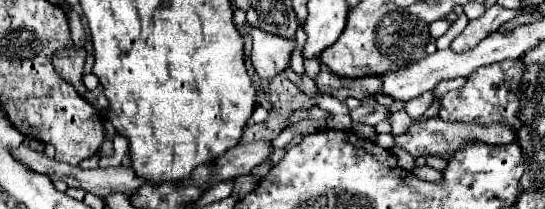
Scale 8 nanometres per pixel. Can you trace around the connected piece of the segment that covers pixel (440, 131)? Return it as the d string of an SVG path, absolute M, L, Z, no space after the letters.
M438 116L428 118L424 122L412 122L408 126L408 130L402 136L394 138L394 144L398 148L404 148L406 152L410 152L414 158L418 156L440 156L444 160L452 158L452 154L456 154L456 150L464 148L468 142L484 142L484 144L510 144L514 140L514 132L508 126L502 124L490 124L490 126L478 126L478 124L464 124L464 122L456 122L456 124L448 124L444 120L440 120Z

